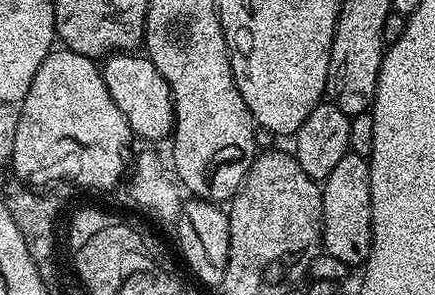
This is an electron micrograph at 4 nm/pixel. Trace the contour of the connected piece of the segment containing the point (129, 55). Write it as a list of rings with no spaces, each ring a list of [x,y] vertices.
[[[133,51],[116,52],[105,57],[101,65],[104,86],[108,86],[108,94],[112,94],[112,102],[120,106],[120,114],[128,118],[128,126],[135,137],[140,136],[144,140],[162,140],[171,135],[174,130],[174,99],[170,93],[168,82],[164,82],[164,74],[156,70],[156,66],[150,60],[149,56],[139,54]]]

